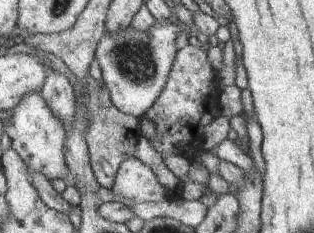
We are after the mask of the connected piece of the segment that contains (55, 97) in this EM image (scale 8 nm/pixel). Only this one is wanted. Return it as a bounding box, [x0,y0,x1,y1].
[41,70,75,130]

